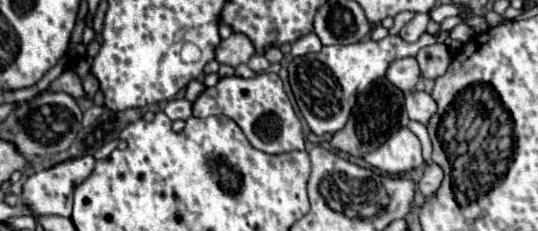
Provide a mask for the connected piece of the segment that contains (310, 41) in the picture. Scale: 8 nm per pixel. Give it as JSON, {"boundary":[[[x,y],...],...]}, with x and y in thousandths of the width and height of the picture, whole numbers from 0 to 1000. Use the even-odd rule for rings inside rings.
{"boundary":[[[574,143],[567,160],[559,160],[556,177],[545,186],[545,212],[541,212],[541,238],[545,247],[559,247],[559,238],[571,238],[571,229],[589,229],[597,212],[597,177],[593,160],[586,160],[586,143]]]}

